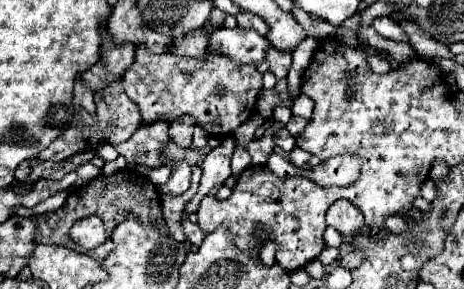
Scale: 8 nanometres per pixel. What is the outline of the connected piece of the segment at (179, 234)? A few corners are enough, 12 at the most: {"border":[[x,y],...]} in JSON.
{"border":[[192,165],[190,187],[179,196],[160,197],[164,220],[178,242],[186,241],[181,225],[186,202],[197,193],[202,175]]}

